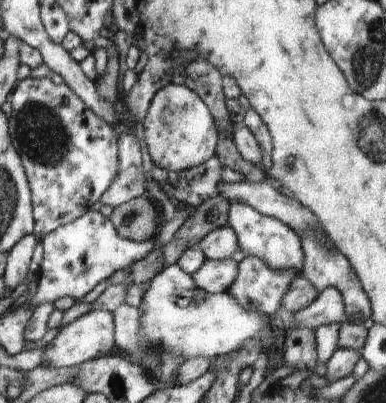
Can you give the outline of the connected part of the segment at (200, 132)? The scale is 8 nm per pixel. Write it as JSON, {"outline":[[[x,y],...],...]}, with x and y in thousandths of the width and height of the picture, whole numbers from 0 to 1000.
{"outline":[[[433,208],[425,228],[391,248],[370,315],[389,392],[415,417],[472,427],[534,404],[557,385],[567,345],[562,308],[523,246],[479,208]]]}

